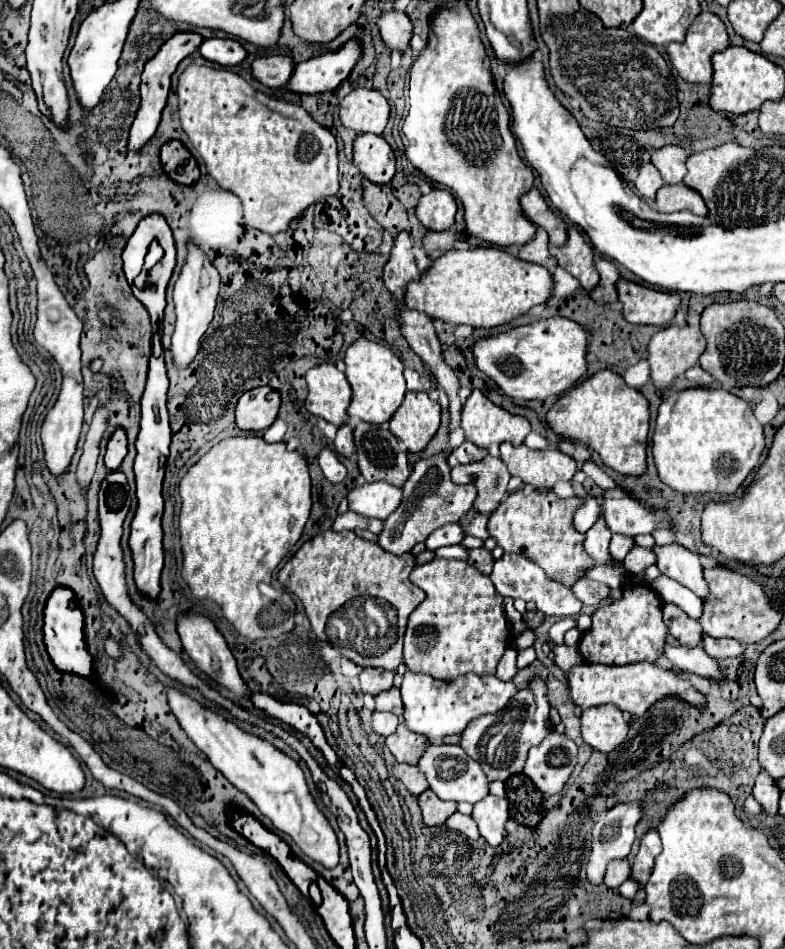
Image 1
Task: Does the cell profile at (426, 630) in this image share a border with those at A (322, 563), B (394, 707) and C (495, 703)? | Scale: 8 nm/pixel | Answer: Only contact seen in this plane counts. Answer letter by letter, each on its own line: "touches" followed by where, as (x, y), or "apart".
A: touches (413, 609)
B: apart
C: touches (451, 679)

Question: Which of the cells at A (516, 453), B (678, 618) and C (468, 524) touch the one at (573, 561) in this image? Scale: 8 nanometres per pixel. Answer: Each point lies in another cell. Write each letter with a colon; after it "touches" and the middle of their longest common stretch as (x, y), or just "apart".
A: touches (543, 491)
B: apart
C: touches (486, 525)

